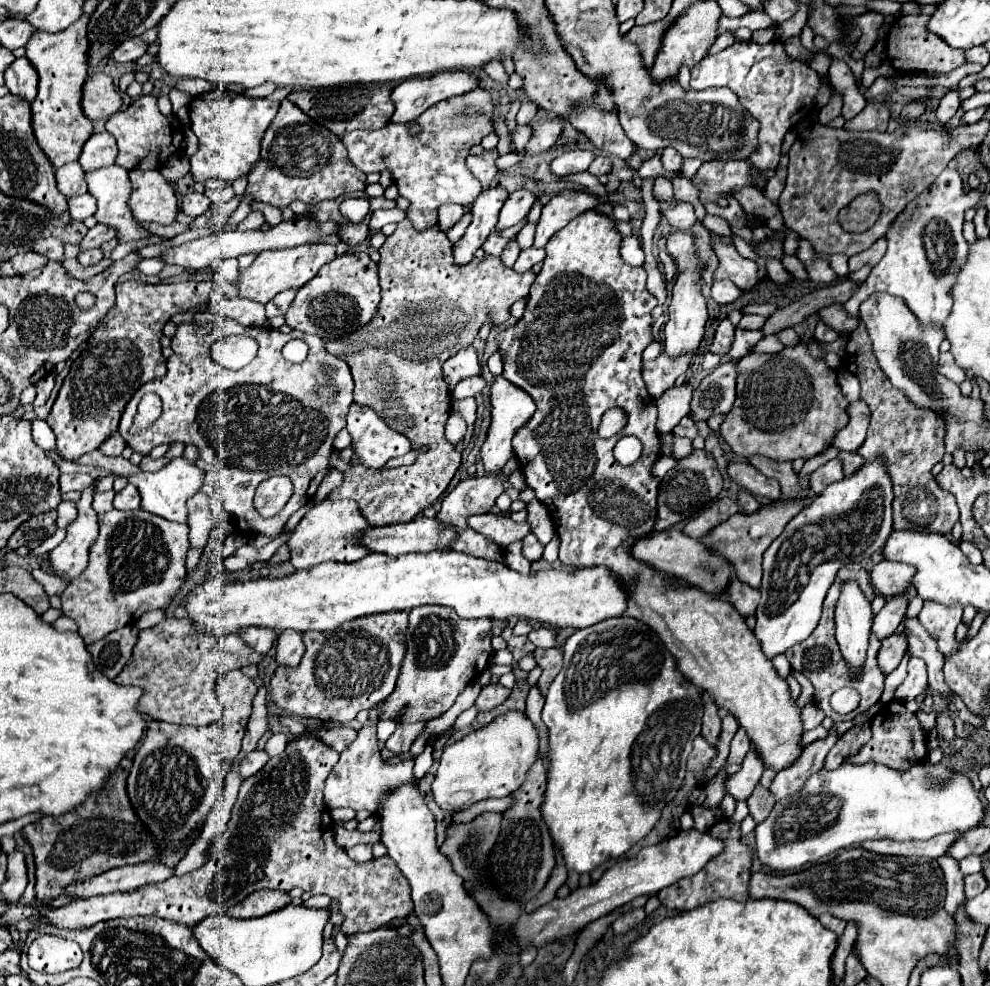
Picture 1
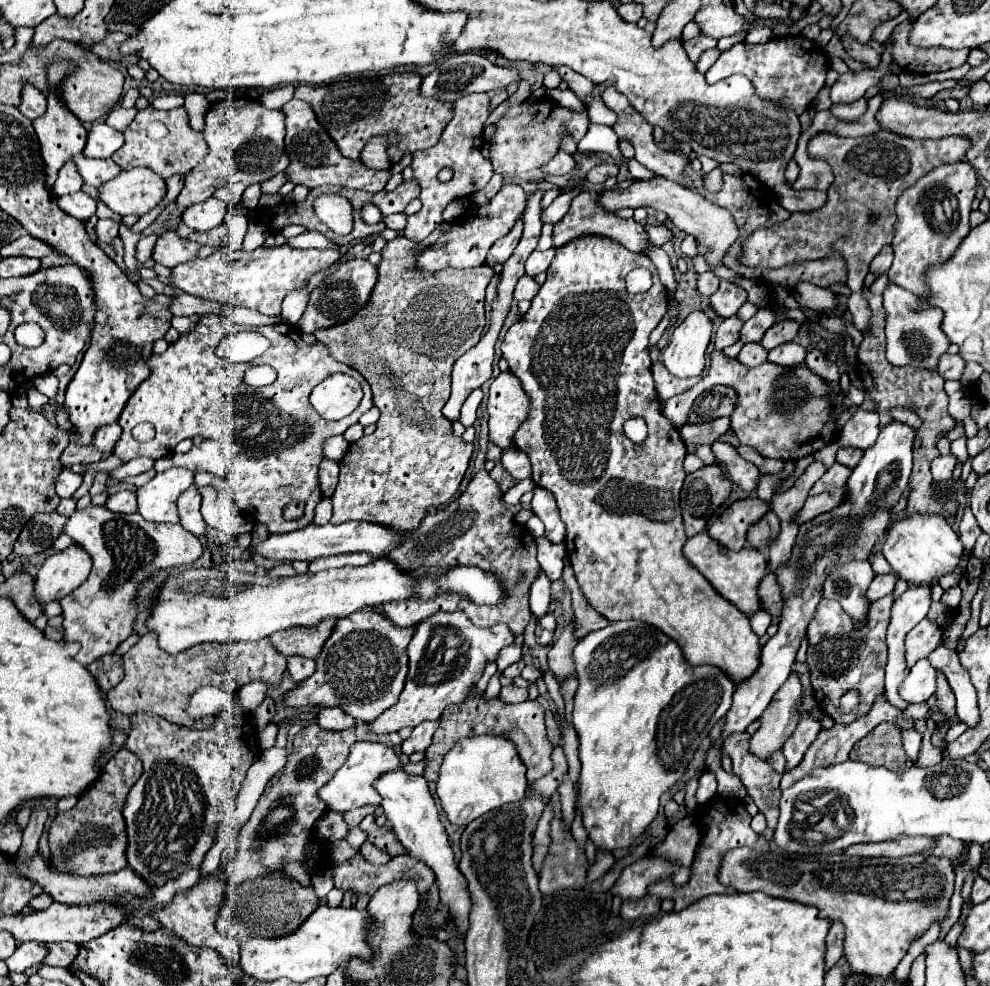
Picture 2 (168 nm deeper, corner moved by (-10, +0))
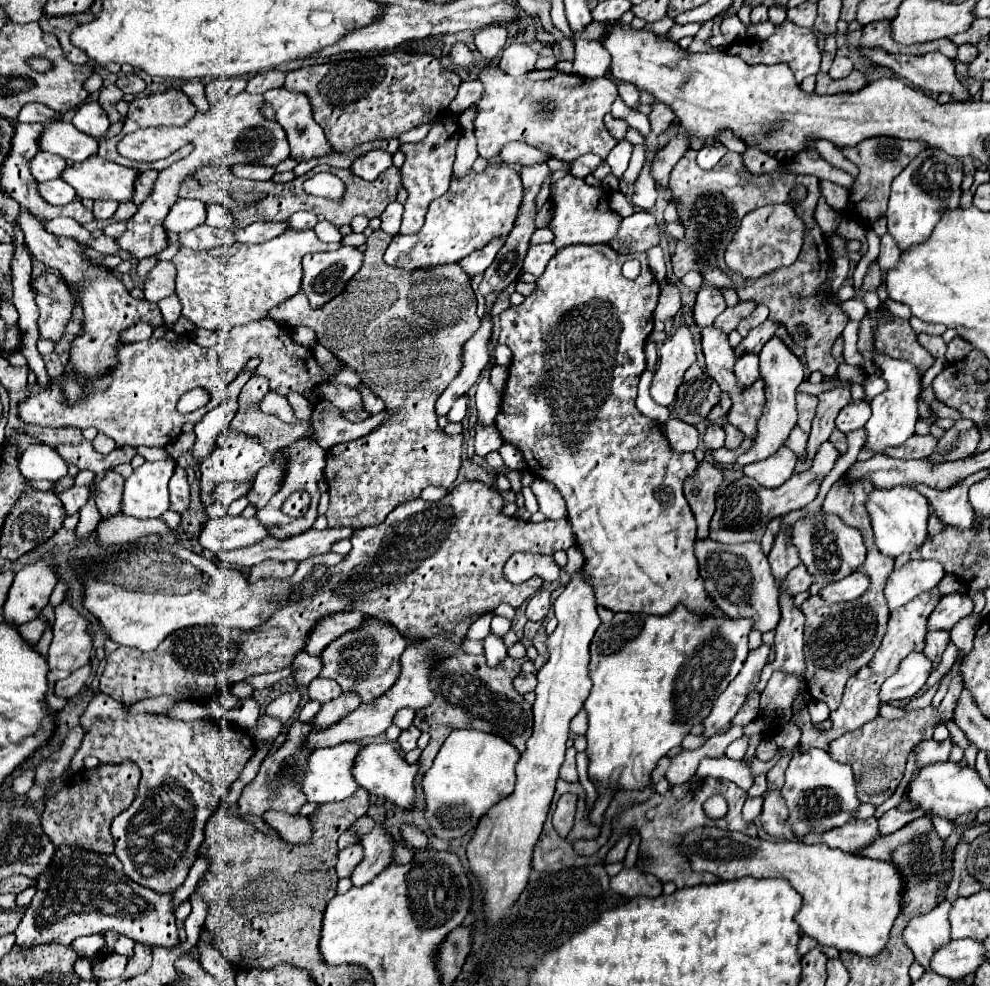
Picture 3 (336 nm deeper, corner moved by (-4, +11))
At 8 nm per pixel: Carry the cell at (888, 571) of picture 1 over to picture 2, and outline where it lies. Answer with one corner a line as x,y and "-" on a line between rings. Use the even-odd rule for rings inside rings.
890,571
890,573
884,573
884,575
876,575
874,581
870,583
870,589
868,589
868,599
870,601
876,601
884,595
890,595
894,591
898,583
898,573

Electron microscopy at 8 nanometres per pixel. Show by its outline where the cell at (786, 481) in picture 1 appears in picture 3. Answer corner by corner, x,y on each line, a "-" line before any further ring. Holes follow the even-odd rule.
724,424
722,426
724,428
724,432
726,432
726,442
724,442
724,448
738,448
740,446
740,442
742,442
742,432
738,430
738,428
734,428
732,424

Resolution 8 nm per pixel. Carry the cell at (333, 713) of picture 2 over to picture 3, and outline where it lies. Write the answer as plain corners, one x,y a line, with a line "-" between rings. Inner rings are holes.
314,678
312,684
308,686
310,698
318,700
320,704
324,704
326,700
332,700
340,692
342,692
342,688
338,688
338,684
334,684
334,680
326,680
326,678

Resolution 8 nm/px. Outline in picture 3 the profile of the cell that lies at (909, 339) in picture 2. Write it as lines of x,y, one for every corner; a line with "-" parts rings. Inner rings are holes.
886,232
882,238
882,244
880,244
880,256
878,256
878,264
882,264
882,272
886,274
892,264
898,264
898,258
900,258
900,248
896,244
896,240

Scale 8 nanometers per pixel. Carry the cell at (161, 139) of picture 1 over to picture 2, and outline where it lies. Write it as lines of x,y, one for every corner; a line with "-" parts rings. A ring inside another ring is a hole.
183,106
170,111
156,111
154,107
148,107
146,113
142,109
134,117
134,121
124,129
126,141
120,151
112,155
112,159
122,169
148,167
162,179
168,179
176,173
188,173
204,157
204,139
200,133
192,133
187,123
188,115

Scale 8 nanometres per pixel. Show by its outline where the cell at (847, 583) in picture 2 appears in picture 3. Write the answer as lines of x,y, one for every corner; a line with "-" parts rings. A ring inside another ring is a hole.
822,510
794,522
792,544
796,546
802,564
816,578
810,588
810,594
818,594
818,590
826,586
826,578
846,578
848,574
852,574
866,556
866,546
862,542
860,530
848,526
836,514
822,514

